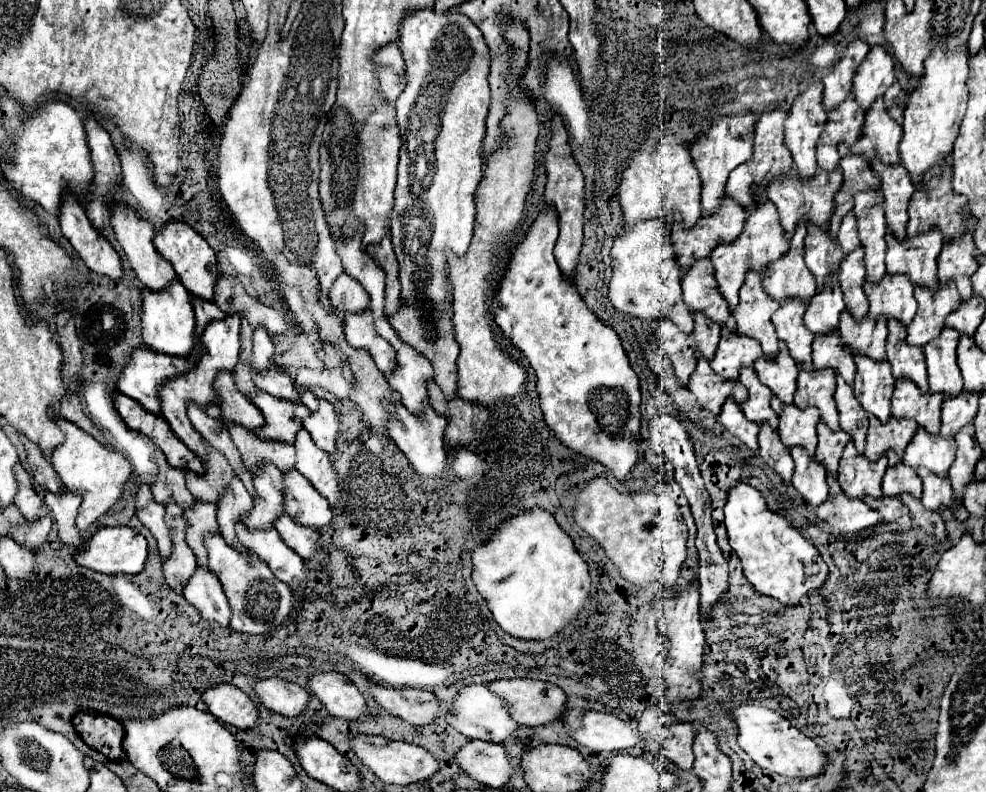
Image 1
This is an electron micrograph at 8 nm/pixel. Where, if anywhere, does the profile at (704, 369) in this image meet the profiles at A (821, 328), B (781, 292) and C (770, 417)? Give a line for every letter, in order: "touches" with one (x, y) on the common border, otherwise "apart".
A: apart
B: apart
C: touches (746, 391)

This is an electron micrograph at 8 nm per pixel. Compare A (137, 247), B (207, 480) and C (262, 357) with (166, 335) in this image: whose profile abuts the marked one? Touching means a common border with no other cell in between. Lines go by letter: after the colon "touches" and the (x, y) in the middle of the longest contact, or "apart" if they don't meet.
A: touches (159, 291)
B: apart
C: apart

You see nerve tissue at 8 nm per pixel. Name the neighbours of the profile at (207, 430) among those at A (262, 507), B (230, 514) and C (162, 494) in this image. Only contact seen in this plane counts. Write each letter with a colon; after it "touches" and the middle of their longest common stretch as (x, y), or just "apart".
A: touches (253, 487)
B: touches (244, 486)
C: apart

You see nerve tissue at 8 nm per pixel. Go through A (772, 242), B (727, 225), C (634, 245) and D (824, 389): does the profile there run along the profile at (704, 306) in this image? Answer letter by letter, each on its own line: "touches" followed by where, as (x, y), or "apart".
A: touches (717, 287)
B: touches (694, 262)
C: touches (682, 296)
D: apart

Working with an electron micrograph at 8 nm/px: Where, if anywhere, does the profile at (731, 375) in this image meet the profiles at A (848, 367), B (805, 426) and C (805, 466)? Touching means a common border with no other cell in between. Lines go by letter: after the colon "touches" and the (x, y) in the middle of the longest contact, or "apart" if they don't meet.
A: apart
B: apart
C: apart

